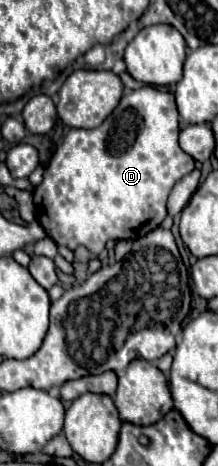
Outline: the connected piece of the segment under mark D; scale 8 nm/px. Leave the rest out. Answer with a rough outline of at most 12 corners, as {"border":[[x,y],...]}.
{"border":[[174,94],[72,128],[34,188],[56,244],[98,256],[194,170]]}

